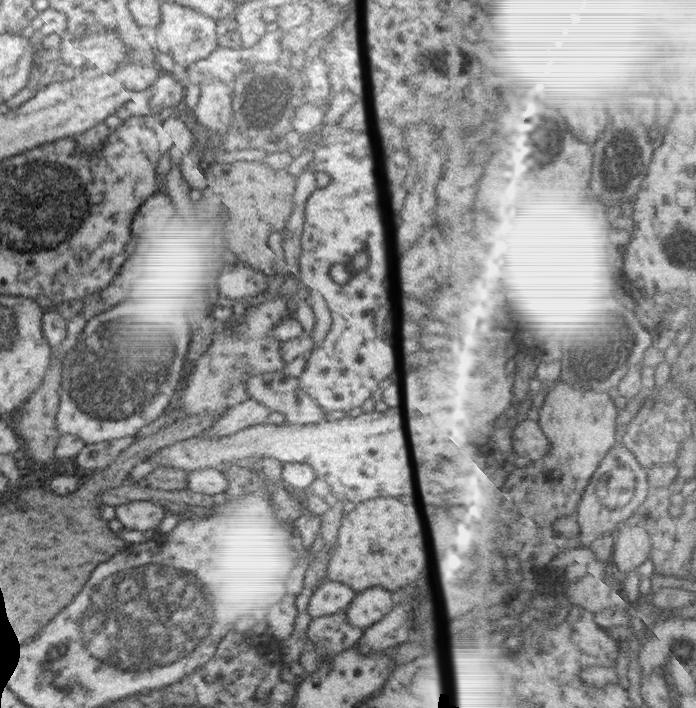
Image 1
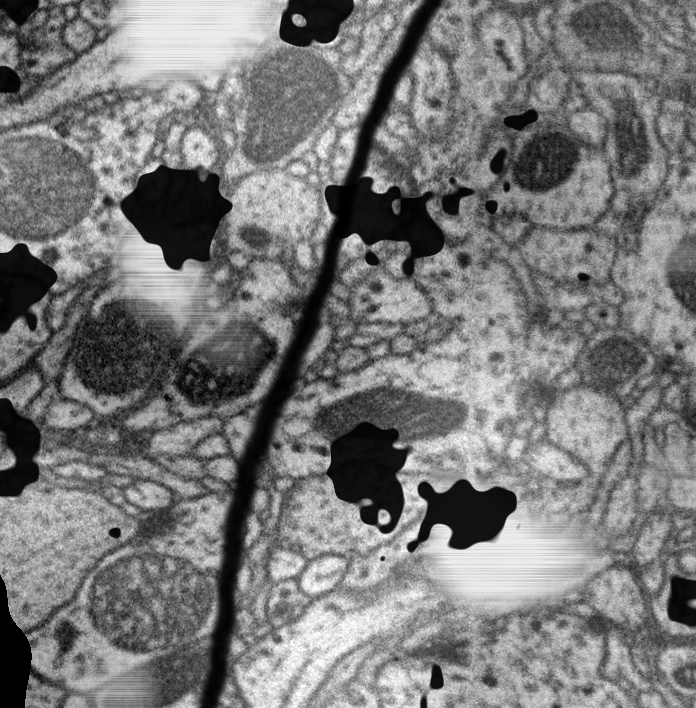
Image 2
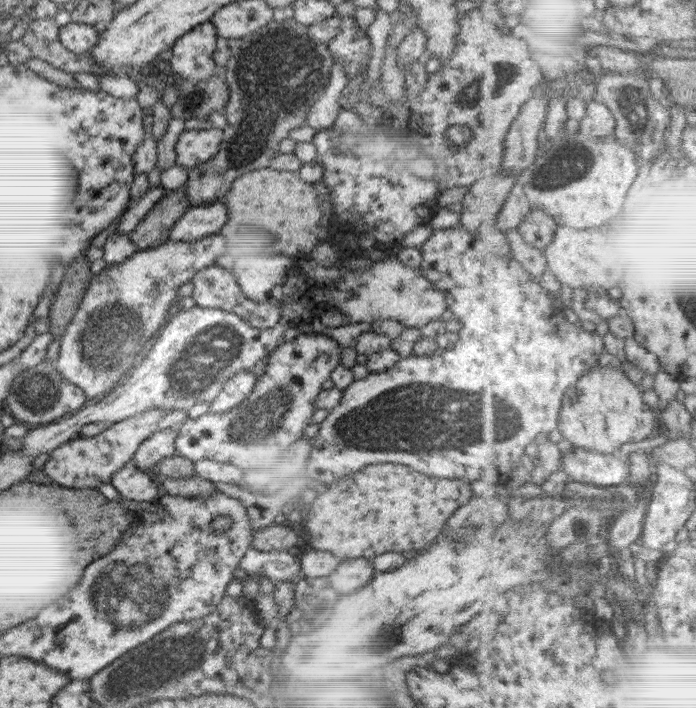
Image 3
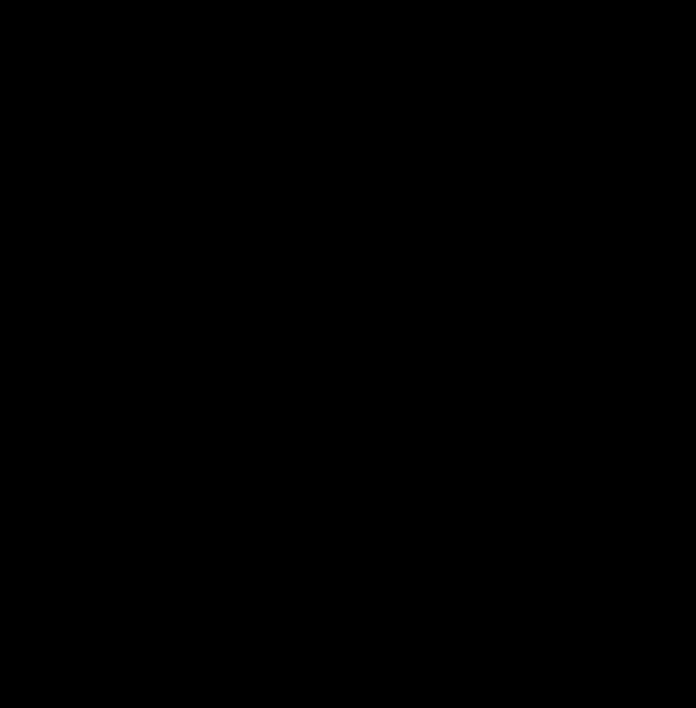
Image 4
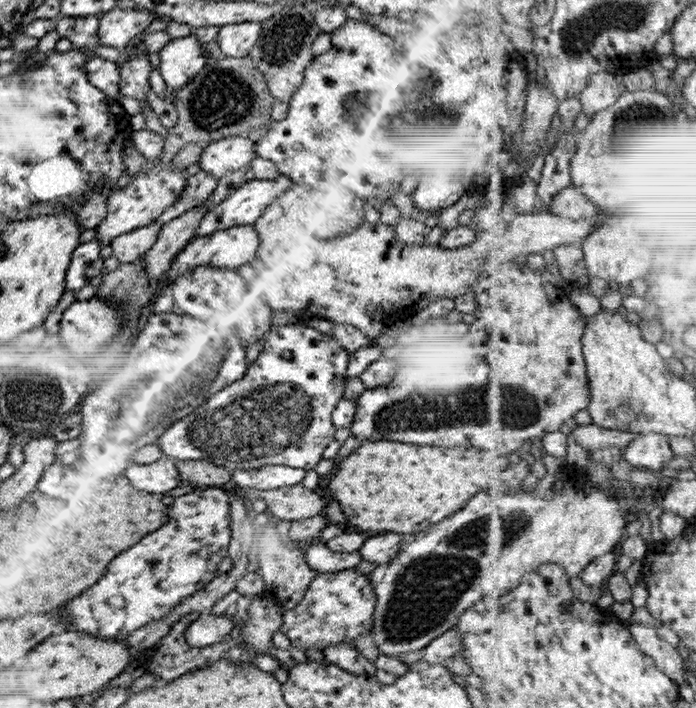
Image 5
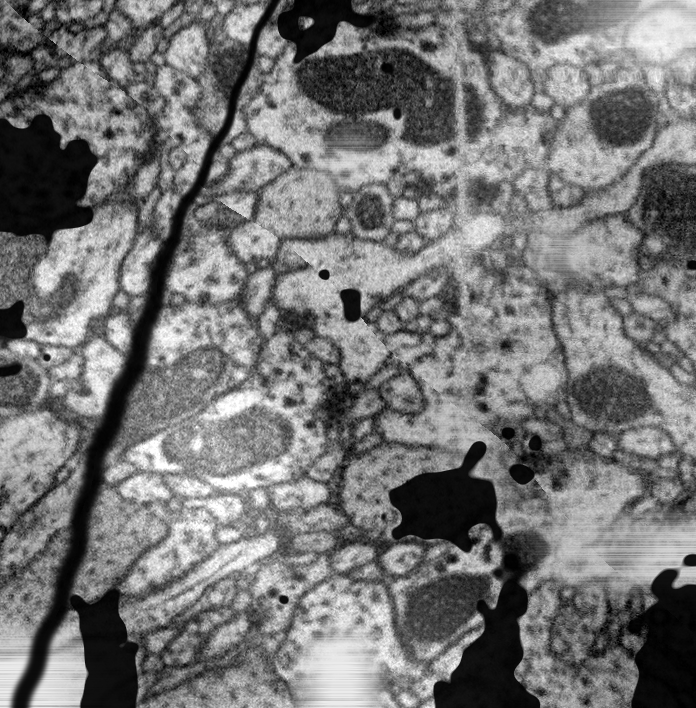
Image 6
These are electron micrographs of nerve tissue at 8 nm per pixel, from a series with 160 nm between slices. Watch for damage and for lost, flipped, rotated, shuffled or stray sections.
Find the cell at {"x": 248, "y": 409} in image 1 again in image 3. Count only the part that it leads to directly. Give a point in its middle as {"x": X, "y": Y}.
{"x": 157, "y": 447}

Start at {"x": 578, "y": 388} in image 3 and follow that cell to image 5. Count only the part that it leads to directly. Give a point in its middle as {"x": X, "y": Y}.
{"x": 632, "y": 389}

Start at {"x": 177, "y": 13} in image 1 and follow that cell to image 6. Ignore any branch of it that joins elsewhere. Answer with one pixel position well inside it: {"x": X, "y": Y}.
{"x": 186, "y": 52}

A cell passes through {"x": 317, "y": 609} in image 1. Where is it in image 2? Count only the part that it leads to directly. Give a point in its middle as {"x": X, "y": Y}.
{"x": 283, "y": 564}

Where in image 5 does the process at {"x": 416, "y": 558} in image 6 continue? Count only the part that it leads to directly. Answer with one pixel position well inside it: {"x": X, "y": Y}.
{"x": 382, "y": 548}

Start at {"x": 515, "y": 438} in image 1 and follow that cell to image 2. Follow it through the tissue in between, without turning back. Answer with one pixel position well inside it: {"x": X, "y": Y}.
{"x": 549, "y": 460}

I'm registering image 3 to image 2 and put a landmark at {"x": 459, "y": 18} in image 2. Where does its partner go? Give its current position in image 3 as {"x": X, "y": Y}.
{"x": 482, "y": 25}

